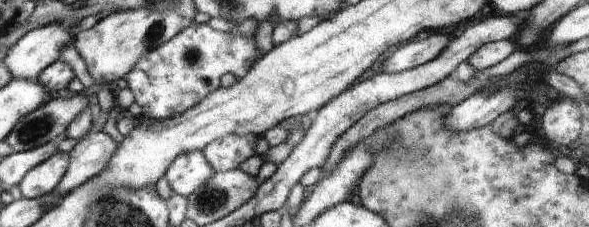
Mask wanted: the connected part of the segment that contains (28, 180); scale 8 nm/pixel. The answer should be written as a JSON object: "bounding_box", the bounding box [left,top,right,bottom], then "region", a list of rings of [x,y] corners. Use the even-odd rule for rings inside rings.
{"bounding_box":[19,153,70,199],"region":[[[55,153],[33,167],[19,183],[21,194],[26,199],[48,195],[61,182],[70,161],[70,154]]]}

